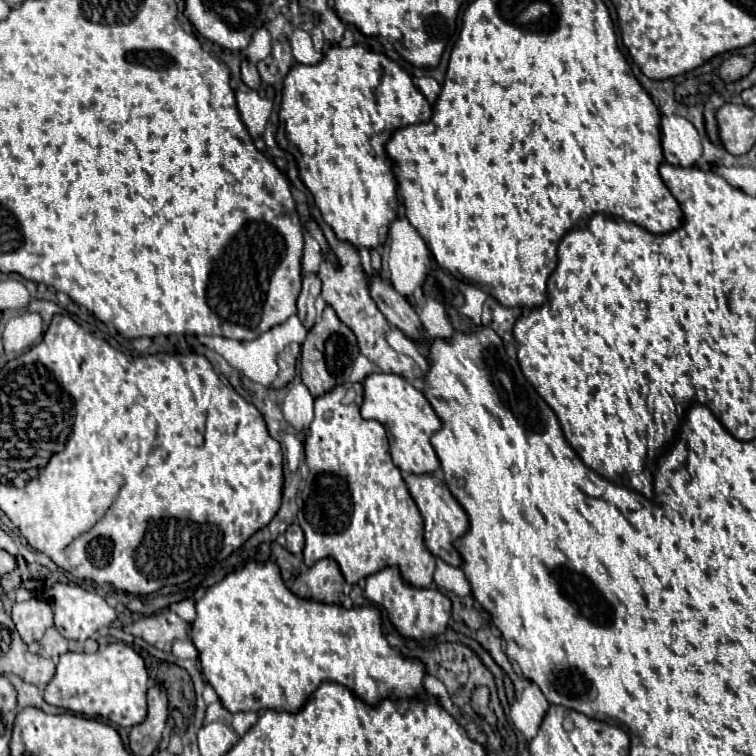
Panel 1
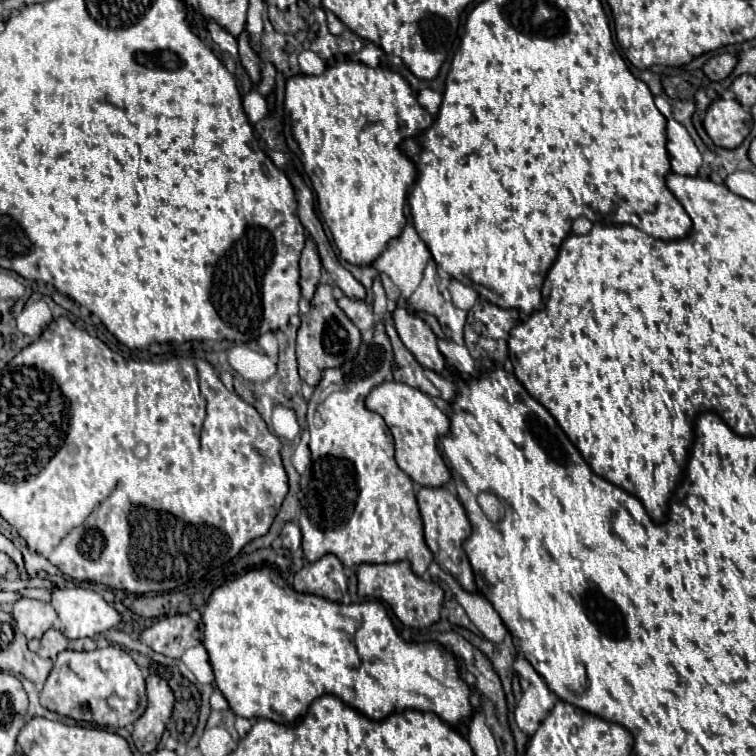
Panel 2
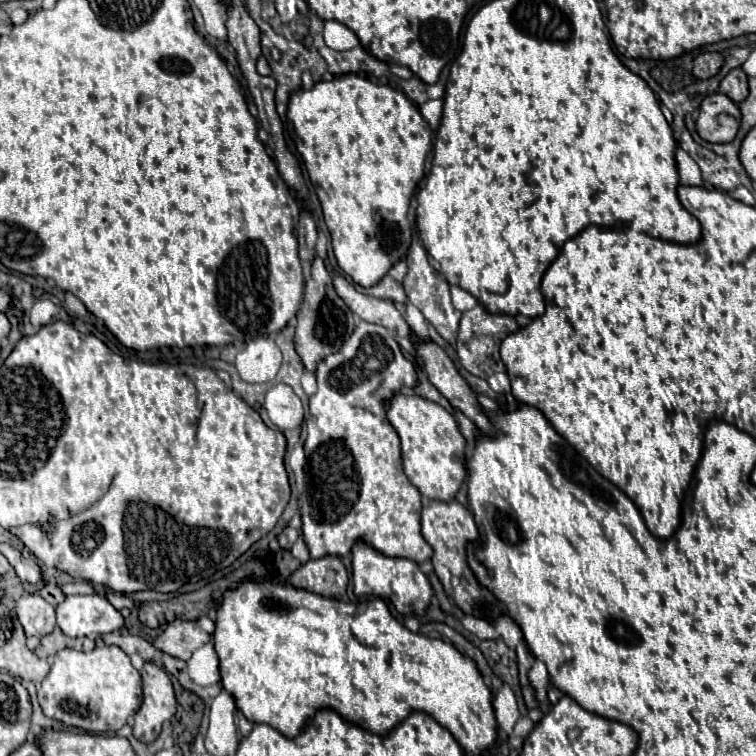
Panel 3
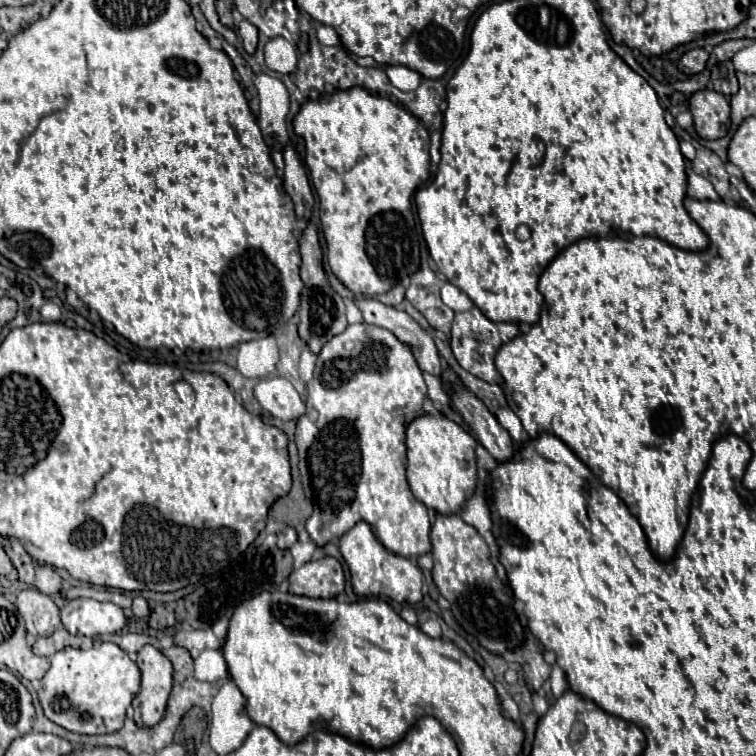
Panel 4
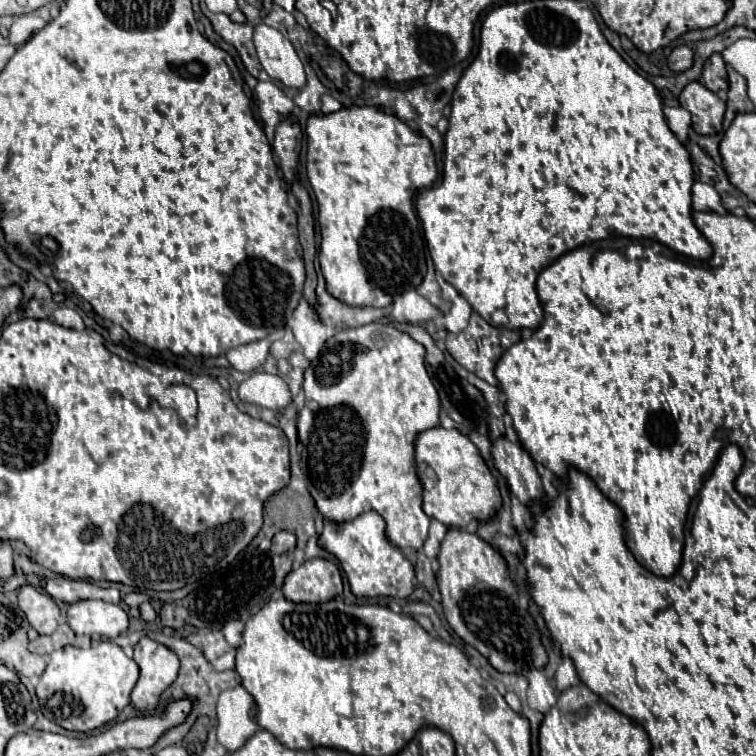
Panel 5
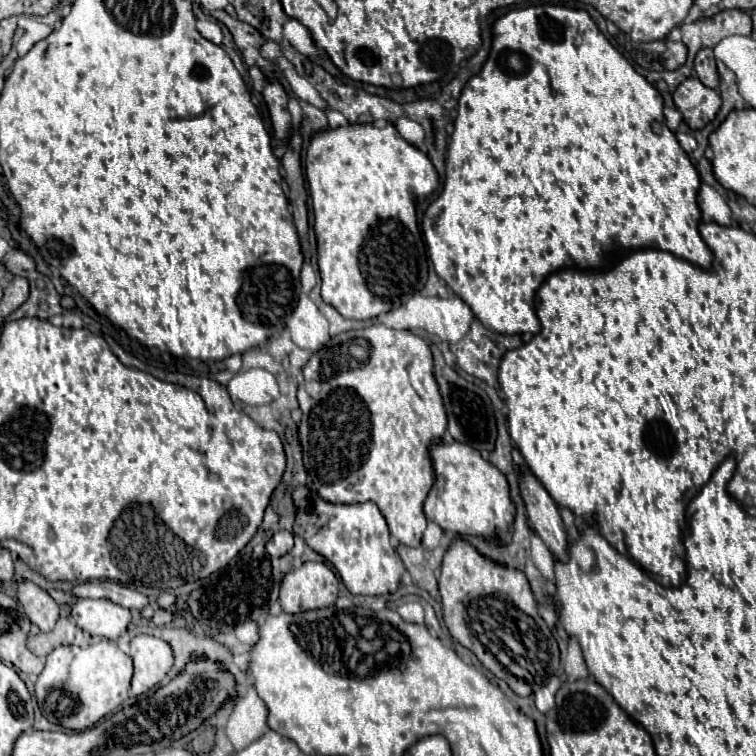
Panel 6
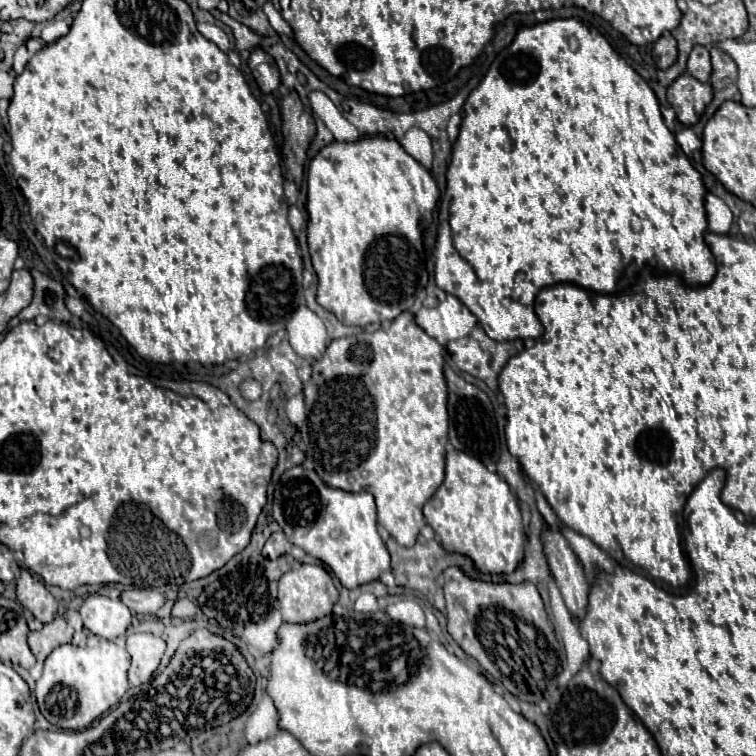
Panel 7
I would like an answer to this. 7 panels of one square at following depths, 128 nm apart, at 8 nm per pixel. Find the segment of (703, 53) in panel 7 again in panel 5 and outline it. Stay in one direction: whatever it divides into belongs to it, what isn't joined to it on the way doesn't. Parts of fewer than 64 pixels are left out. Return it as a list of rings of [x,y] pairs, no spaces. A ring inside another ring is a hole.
[[[712,54],[702,68],[702,84],[712,90],[726,90],[728,88],[728,78],[726,78],[726,64],[720,54]]]

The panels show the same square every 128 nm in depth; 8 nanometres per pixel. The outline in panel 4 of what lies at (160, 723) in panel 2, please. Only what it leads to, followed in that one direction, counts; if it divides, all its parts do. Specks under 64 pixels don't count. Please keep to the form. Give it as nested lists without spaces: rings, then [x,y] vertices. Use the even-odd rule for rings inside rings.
[[[146,644],[138,652],[136,664],[142,672],[142,684],[132,700],[134,720],[138,726],[154,726],[164,716],[172,690],[172,662],[158,648]]]

